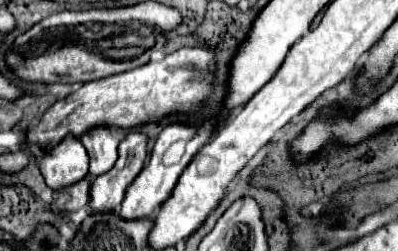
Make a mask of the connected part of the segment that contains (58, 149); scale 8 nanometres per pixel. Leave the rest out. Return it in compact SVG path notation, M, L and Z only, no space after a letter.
M66 135L58 145L42 151L38 165L46 185L62 189L88 173L88 153L78 137Z

